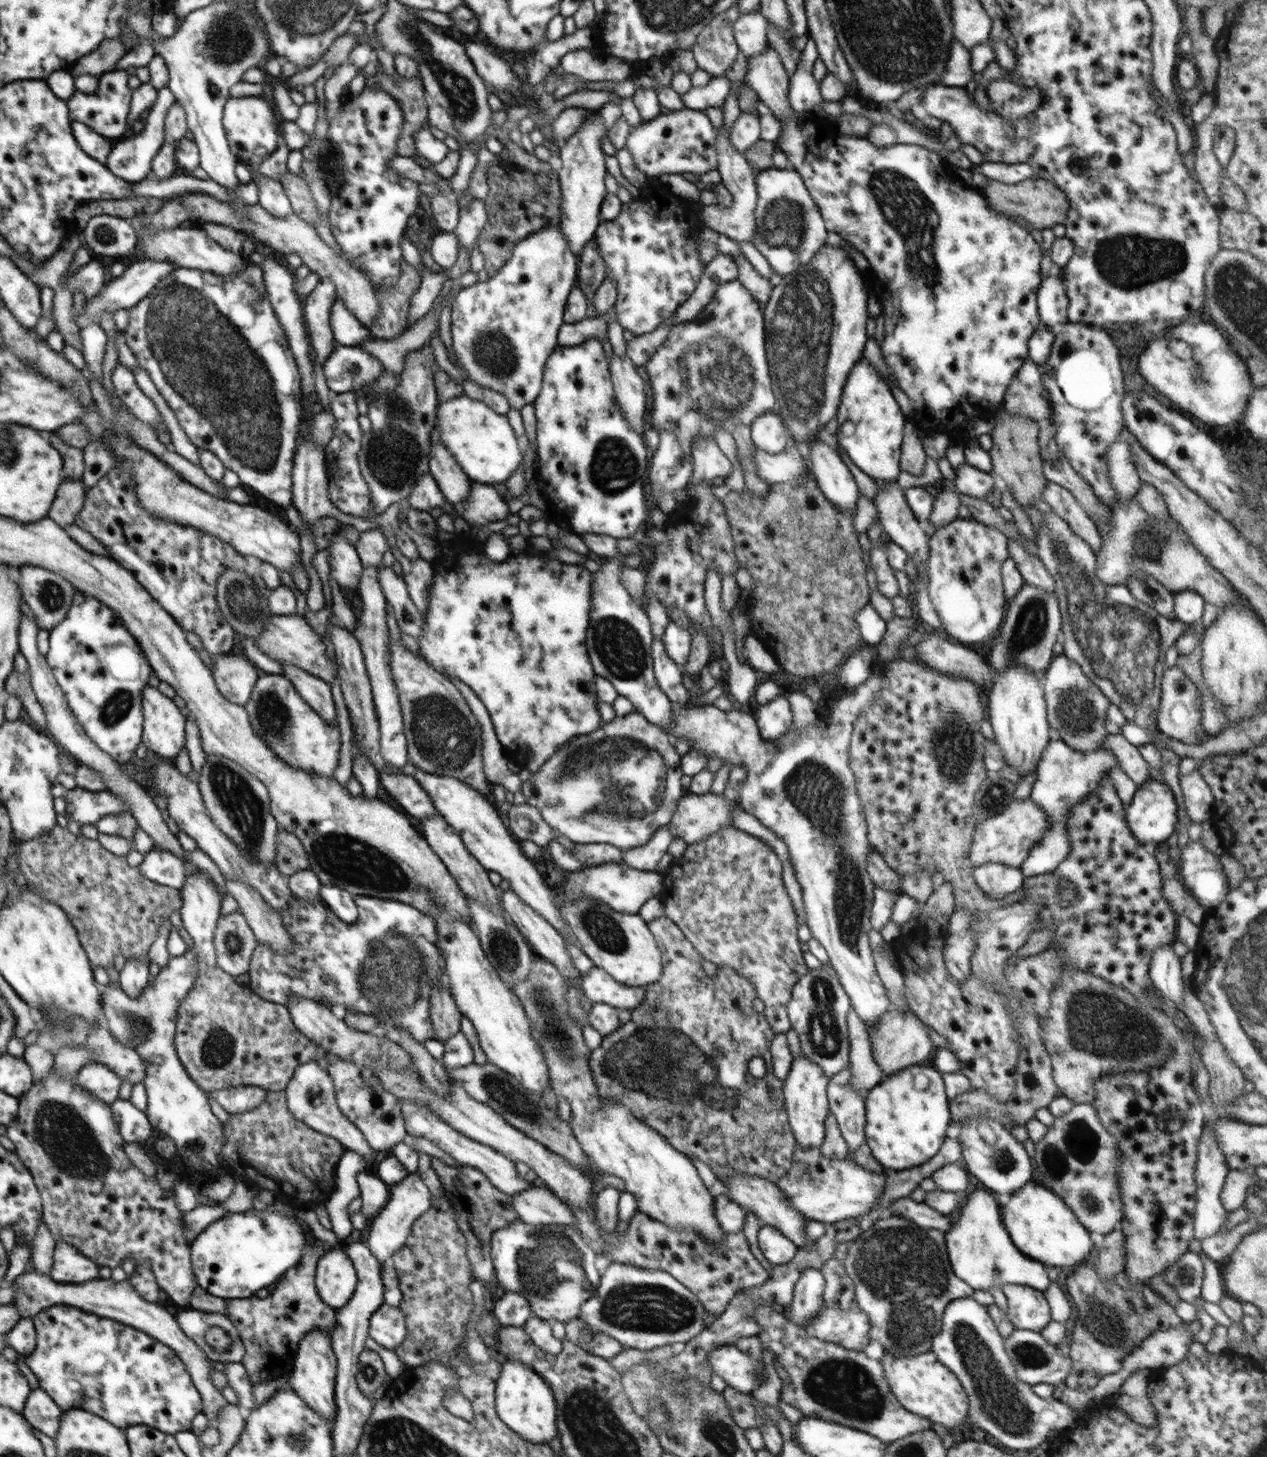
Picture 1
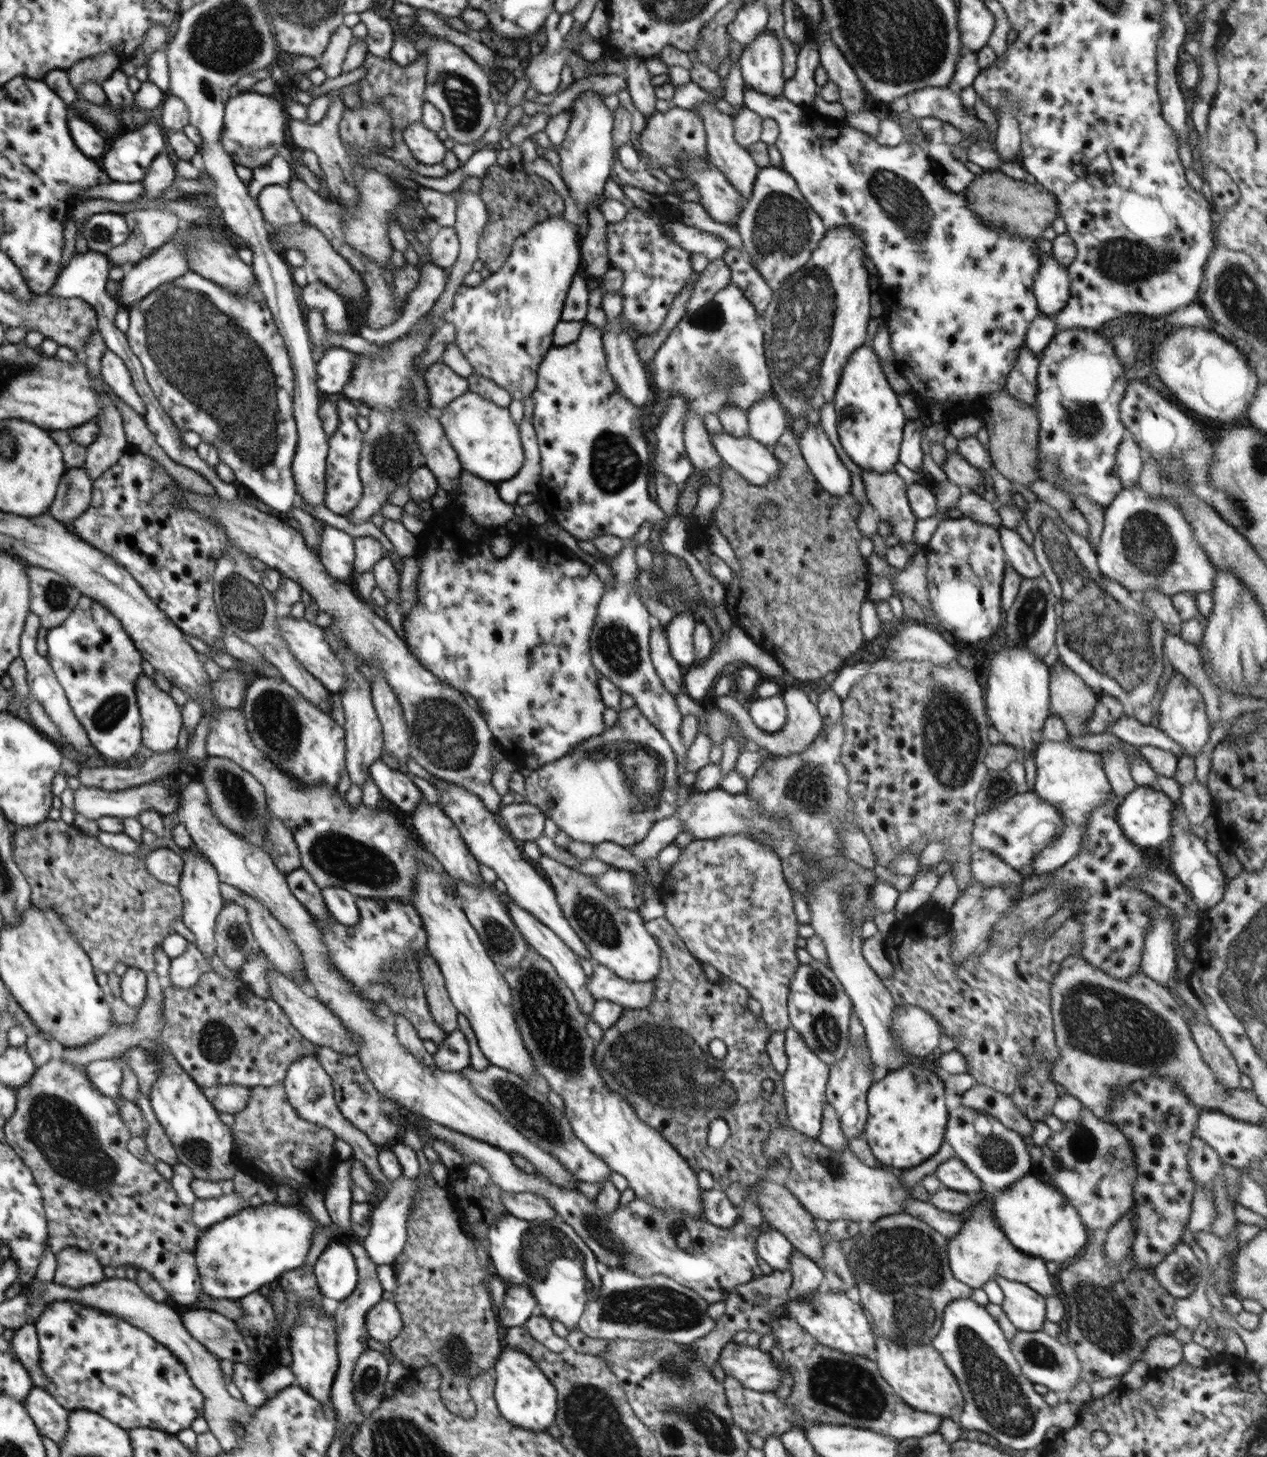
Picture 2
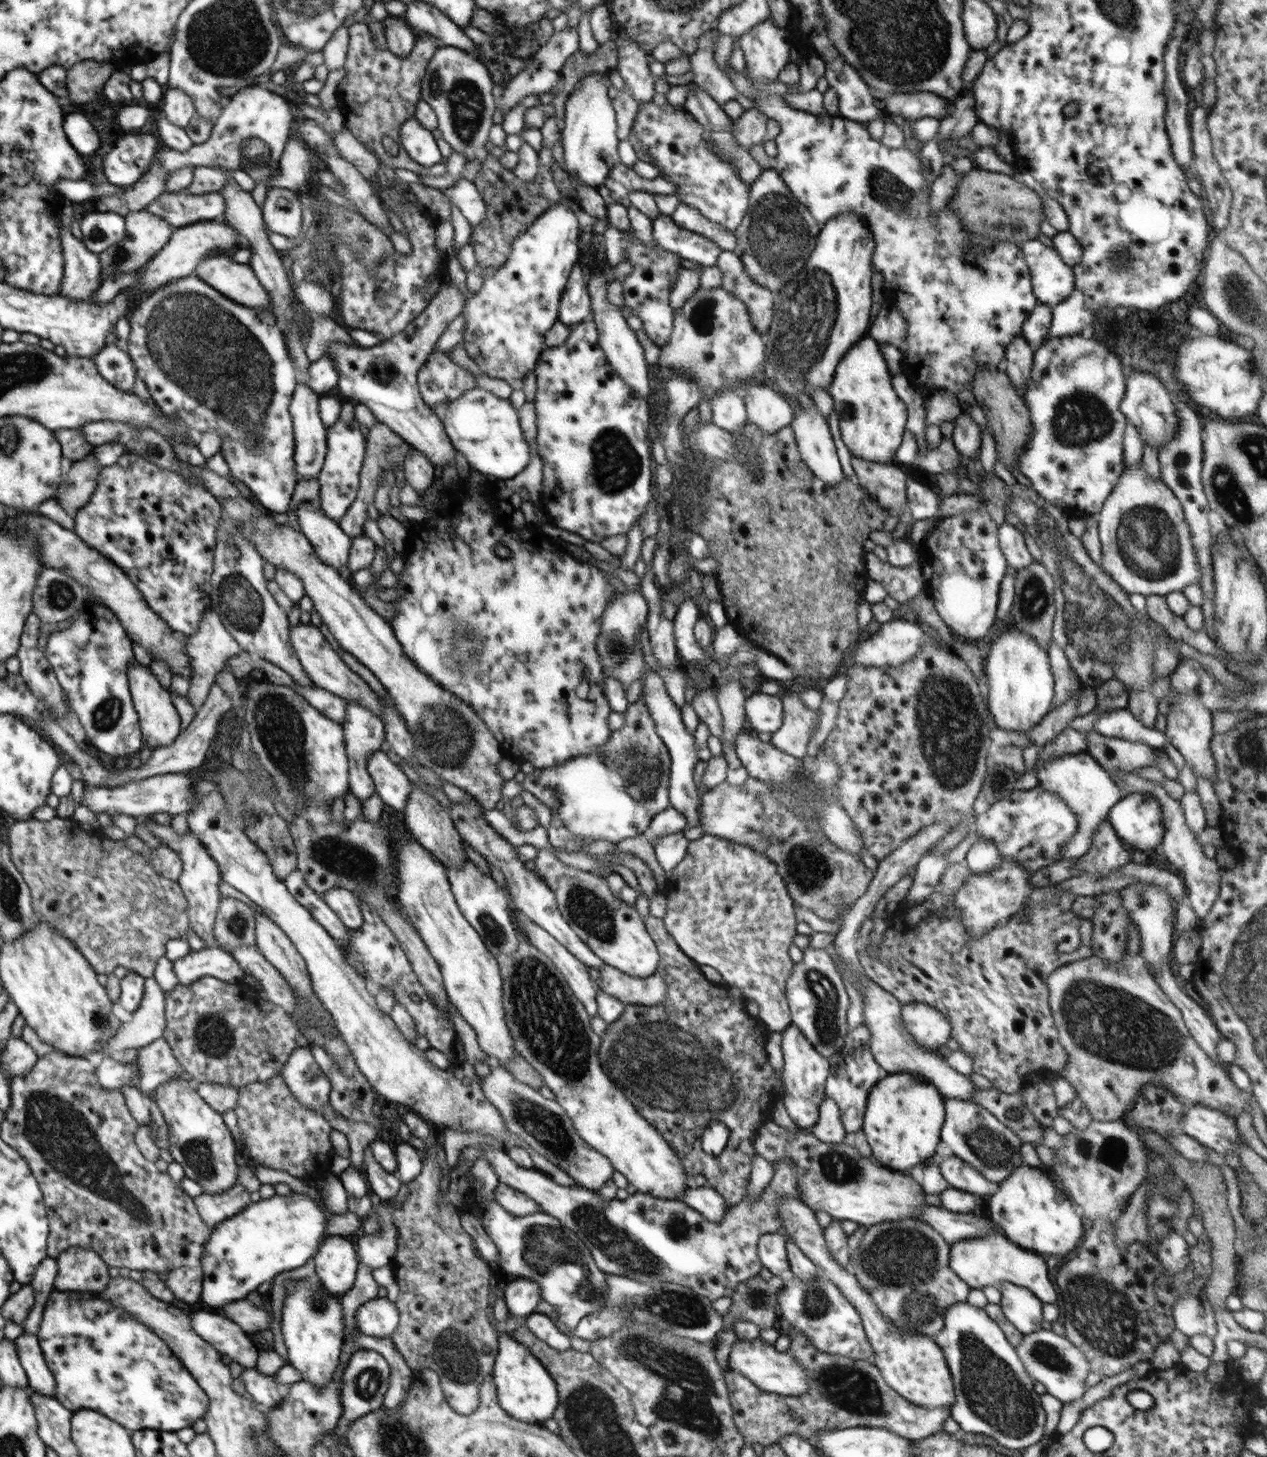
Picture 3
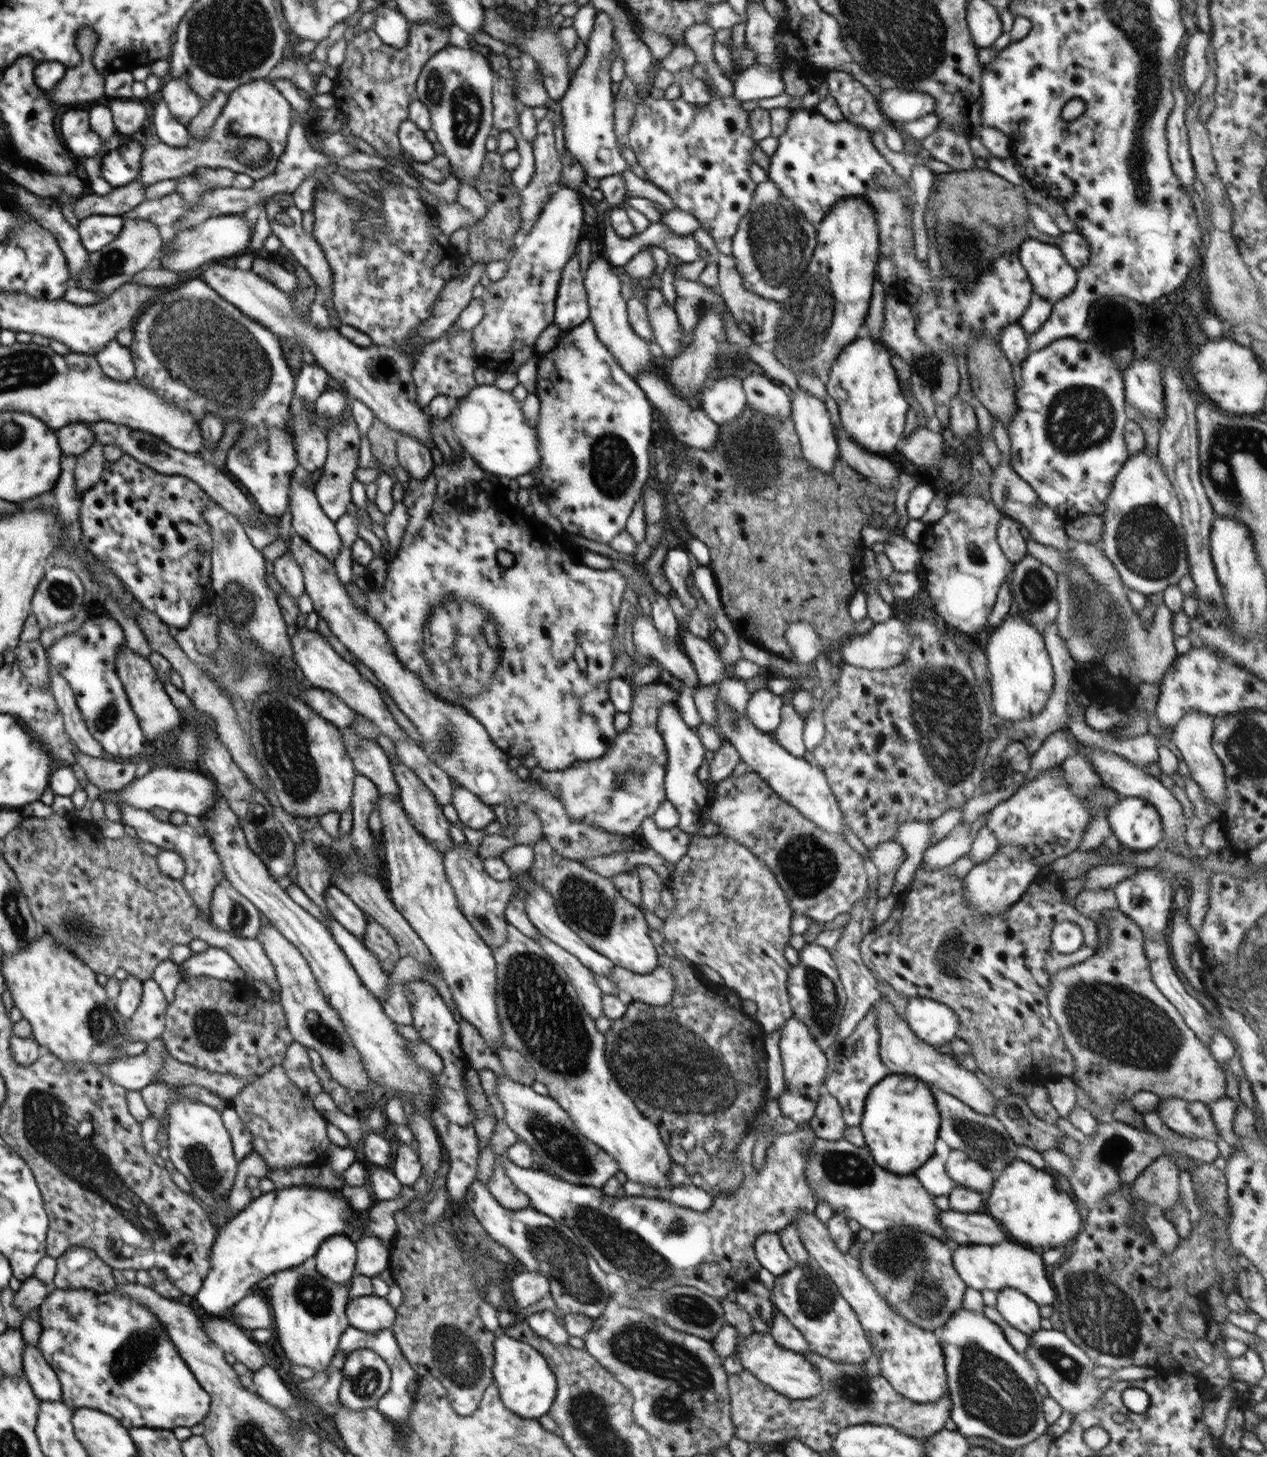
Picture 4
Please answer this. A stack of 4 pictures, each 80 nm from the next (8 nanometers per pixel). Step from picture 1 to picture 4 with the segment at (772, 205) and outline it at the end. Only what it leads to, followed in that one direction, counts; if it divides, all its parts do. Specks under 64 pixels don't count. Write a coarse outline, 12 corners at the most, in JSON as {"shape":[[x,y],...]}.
{"shape":[[768,178],[732,241],[745,287],[780,304],[817,245]]}

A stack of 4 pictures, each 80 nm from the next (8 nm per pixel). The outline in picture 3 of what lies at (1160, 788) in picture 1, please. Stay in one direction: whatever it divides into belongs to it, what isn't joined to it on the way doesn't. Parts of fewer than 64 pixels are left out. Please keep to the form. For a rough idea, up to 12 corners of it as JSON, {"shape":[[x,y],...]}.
{"shape":[[1124,794],[1109,810],[1116,836],[1148,850],[1165,835],[1160,801]]}

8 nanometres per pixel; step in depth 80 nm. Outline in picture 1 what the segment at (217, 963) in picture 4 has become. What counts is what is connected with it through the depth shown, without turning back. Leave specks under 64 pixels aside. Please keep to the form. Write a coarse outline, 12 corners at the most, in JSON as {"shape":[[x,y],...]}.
{"shape":[[192,938],[137,997],[110,981],[99,1020],[144,1060],[145,1114],[218,1179],[223,1124],[174,1048]]}

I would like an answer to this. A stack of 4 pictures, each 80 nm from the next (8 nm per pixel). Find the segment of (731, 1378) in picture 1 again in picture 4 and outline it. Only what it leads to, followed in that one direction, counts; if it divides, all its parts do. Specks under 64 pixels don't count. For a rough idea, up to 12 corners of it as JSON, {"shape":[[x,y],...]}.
{"shape":[[769,1332],[735,1346],[743,1370],[791,1399],[821,1393],[817,1368]]}

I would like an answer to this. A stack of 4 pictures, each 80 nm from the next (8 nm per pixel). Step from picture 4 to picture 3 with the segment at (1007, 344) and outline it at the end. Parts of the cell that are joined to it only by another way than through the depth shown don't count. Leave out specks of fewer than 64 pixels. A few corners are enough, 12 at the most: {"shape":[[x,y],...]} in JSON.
{"shape":[[1022,334],[1006,349],[1006,373],[1027,391],[1034,349]]}

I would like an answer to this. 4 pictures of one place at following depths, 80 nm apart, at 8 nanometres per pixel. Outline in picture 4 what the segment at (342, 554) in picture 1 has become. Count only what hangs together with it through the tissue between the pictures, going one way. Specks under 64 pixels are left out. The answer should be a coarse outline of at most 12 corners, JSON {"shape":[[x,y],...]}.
{"shape":[[298,463],[290,505],[292,531],[334,562],[342,537],[322,510],[311,473]]}

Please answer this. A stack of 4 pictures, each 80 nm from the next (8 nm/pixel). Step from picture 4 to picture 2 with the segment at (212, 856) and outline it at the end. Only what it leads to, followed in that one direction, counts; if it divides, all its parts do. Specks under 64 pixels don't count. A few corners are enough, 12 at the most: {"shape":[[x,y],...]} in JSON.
{"shape":[[196,848],[184,849],[177,886],[181,920],[198,950],[215,954],[225,905],[217,870]]}

